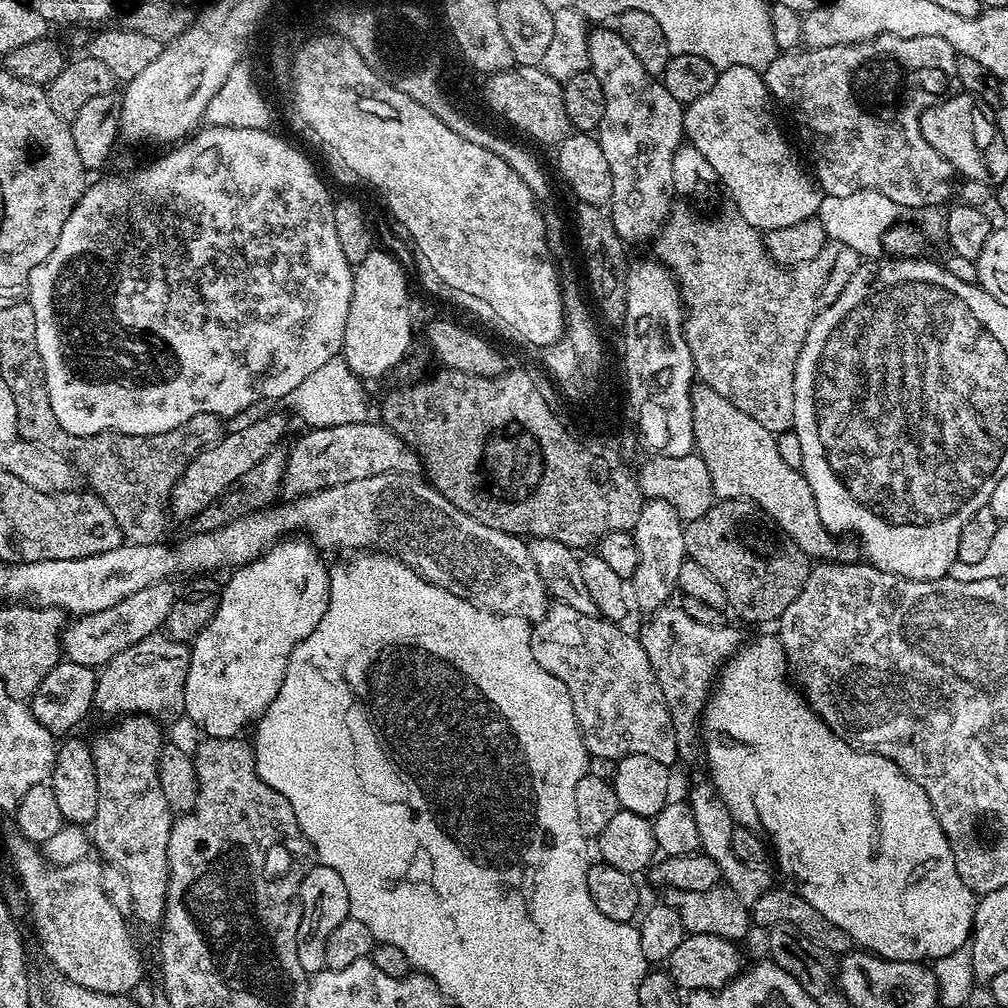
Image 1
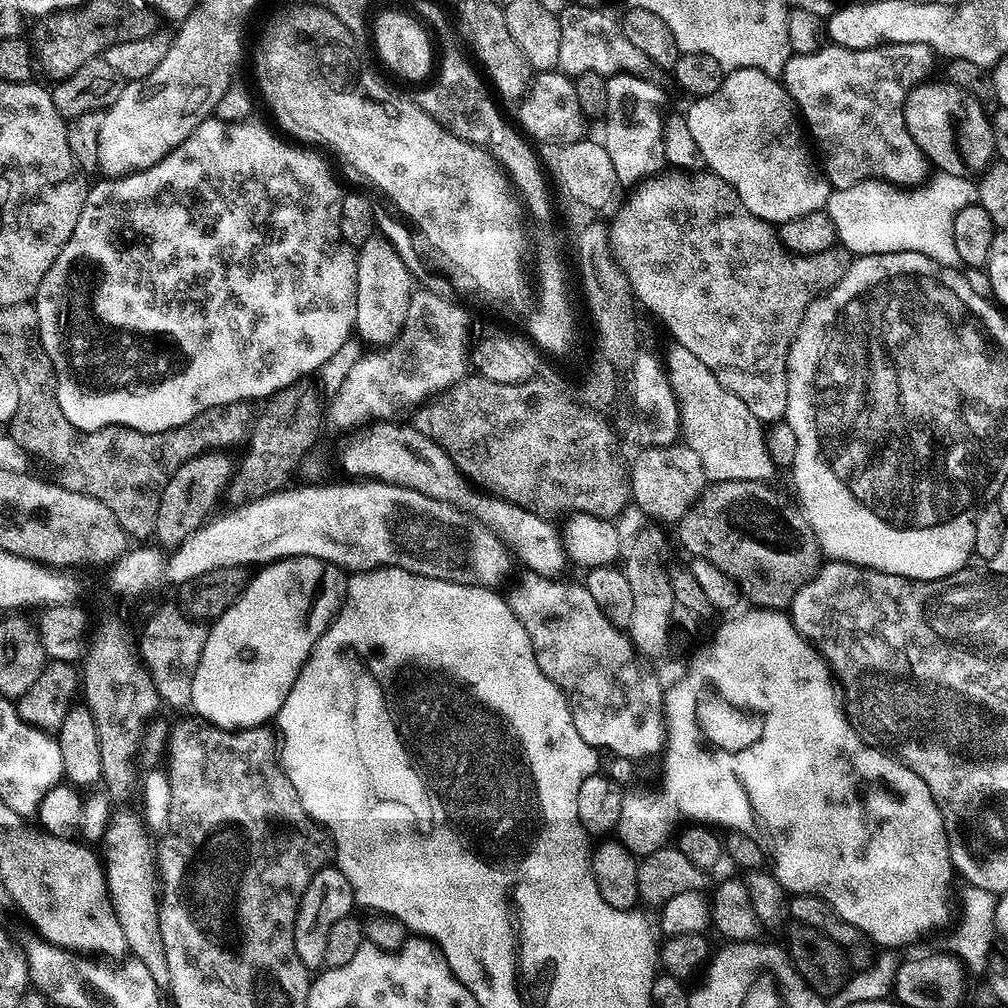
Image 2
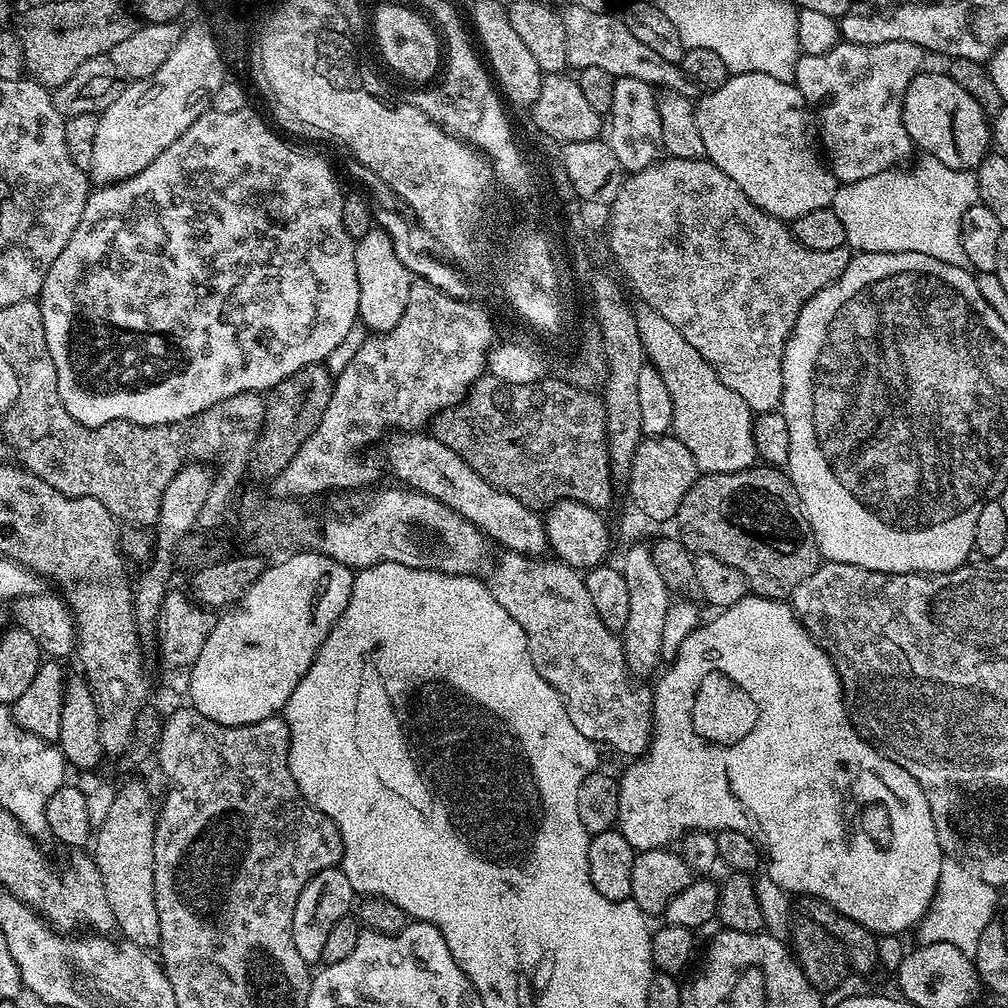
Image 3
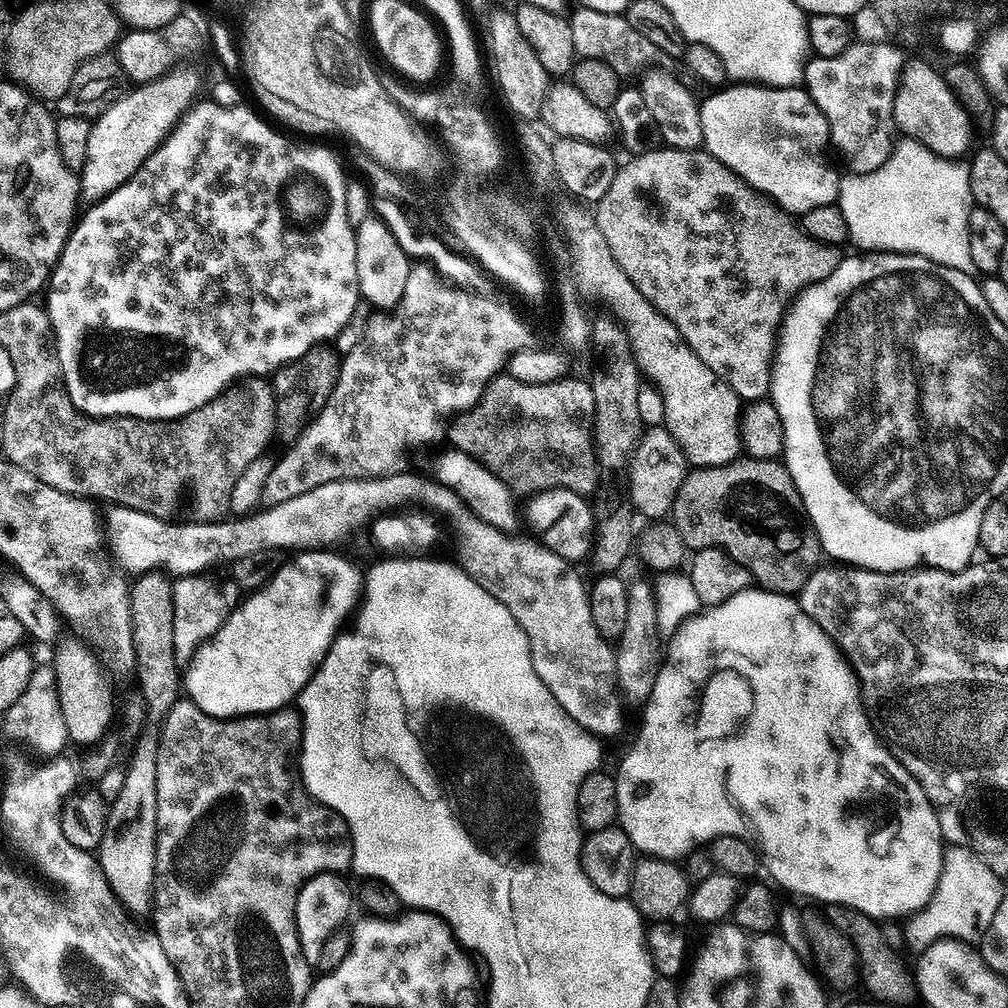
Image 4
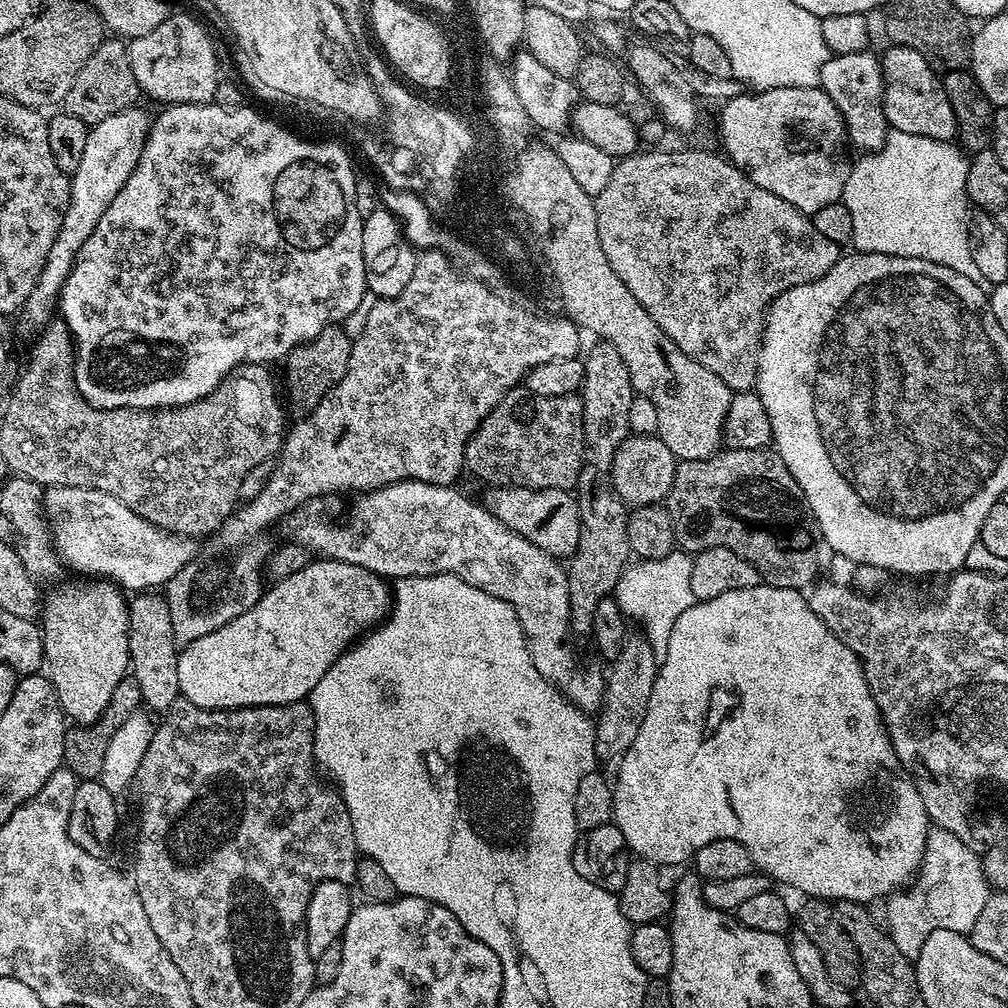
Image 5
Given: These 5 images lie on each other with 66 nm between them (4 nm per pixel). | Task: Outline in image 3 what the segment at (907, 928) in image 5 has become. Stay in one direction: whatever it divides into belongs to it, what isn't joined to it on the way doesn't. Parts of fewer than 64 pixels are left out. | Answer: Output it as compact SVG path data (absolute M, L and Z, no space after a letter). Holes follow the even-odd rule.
M944 860L935 898L927 914L917 923L914 935L921 947L950 944L963 952L974 954L982 934L993 923L998 890L992 884L983 882L963 861L957 860Z

